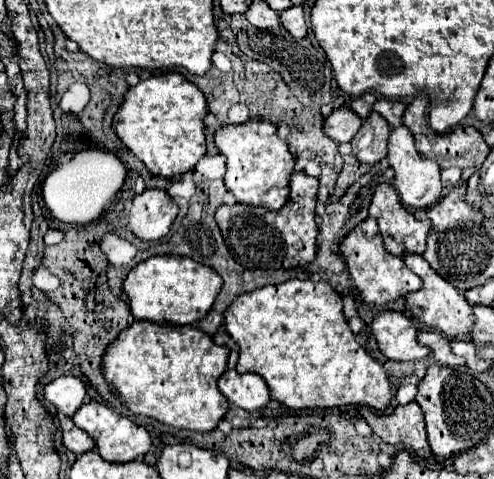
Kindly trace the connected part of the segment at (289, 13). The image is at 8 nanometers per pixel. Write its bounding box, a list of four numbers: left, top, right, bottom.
[279,6,307,38]

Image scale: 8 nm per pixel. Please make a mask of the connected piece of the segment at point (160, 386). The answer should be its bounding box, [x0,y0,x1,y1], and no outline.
[103,320,229,432]

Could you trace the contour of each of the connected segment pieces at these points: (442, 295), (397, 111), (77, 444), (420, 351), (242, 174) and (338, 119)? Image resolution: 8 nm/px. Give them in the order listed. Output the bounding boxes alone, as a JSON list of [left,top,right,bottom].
[[403,252,471,338],[373,98,403,128],[55,412,95,454],[371,310,431,360],[215,120,295,210],[323,108,361,142]]

